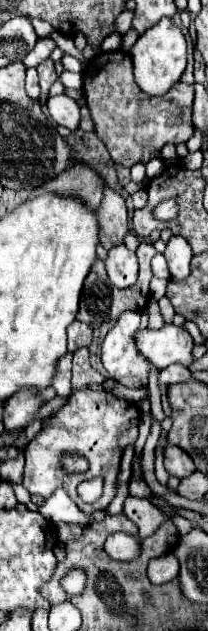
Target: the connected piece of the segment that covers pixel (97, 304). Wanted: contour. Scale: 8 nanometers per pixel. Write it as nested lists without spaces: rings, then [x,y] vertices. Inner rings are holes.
[[[140,241],[140,247],[136,249],[138,255],[138,263],[140,263],[140,275],[138,275],[138,283],[130,289],[118,289],[112,287],[104,269],[104,263],[96,257],[96,261],[92,263],[92,269],[86,277],[86,283],[82,287],[82,295],[80,295],[80,311],[78,311],[78,321],[88,323],[90,327],[100,327],[106,321],[116,321],[124,311],[142,311],[148,305],[148,295],[150,295],[150,279],[152,279],[152,269],[150,269],[150,259],[156,255],[156,249],[150,241]]]

